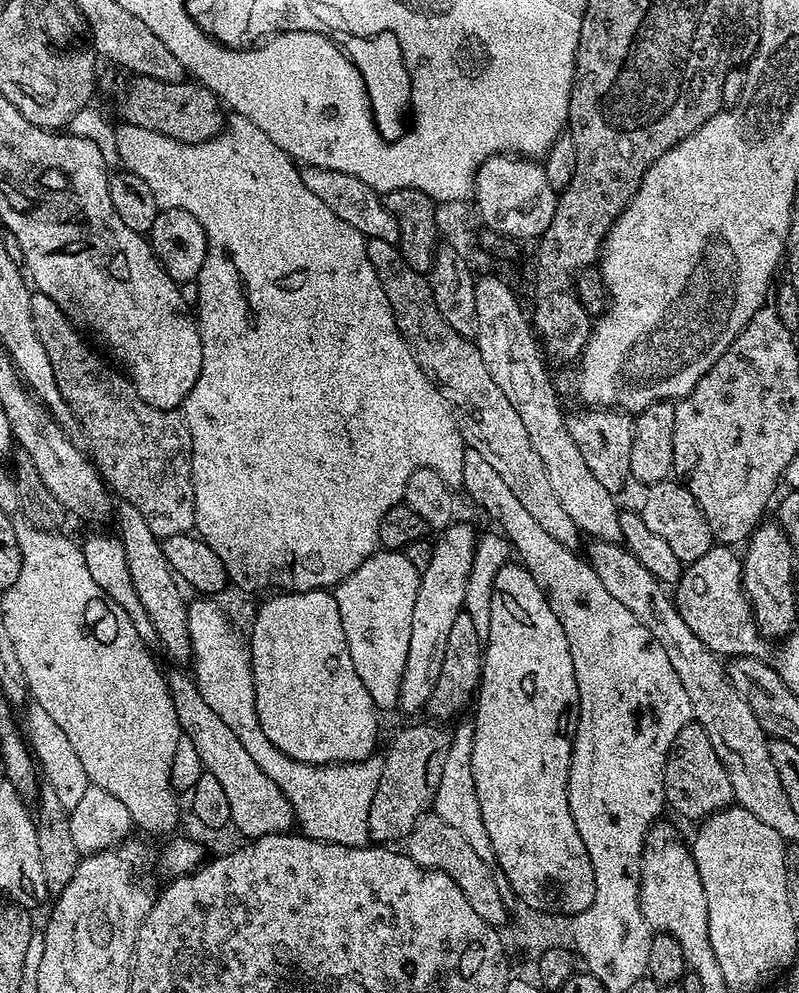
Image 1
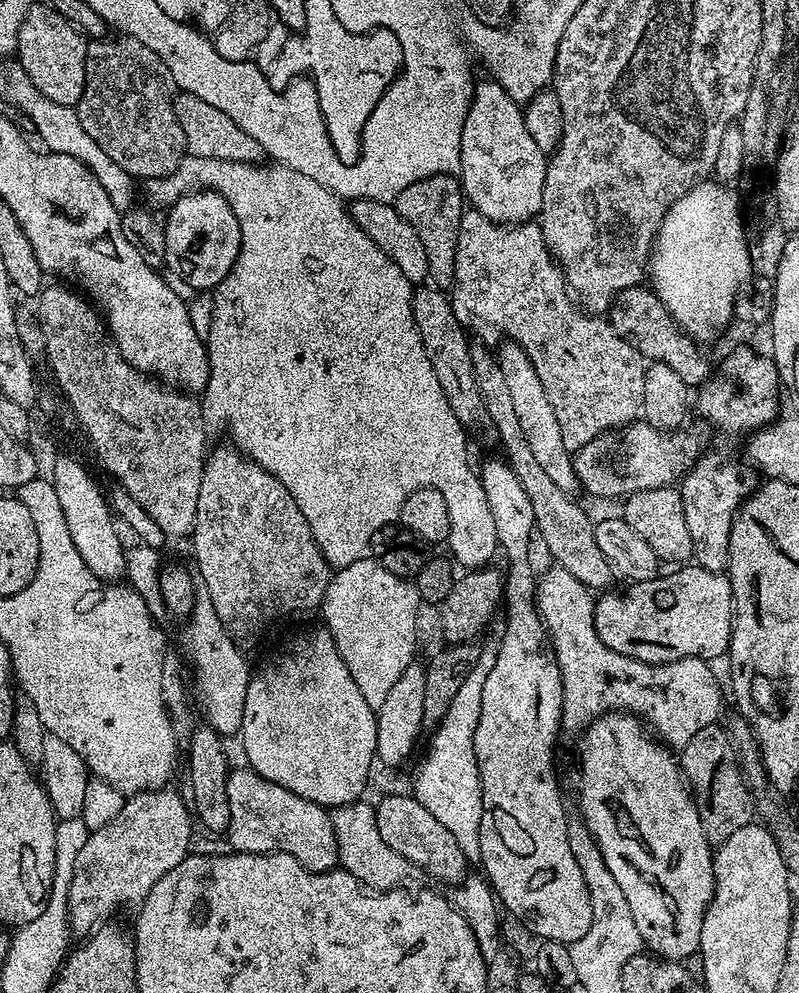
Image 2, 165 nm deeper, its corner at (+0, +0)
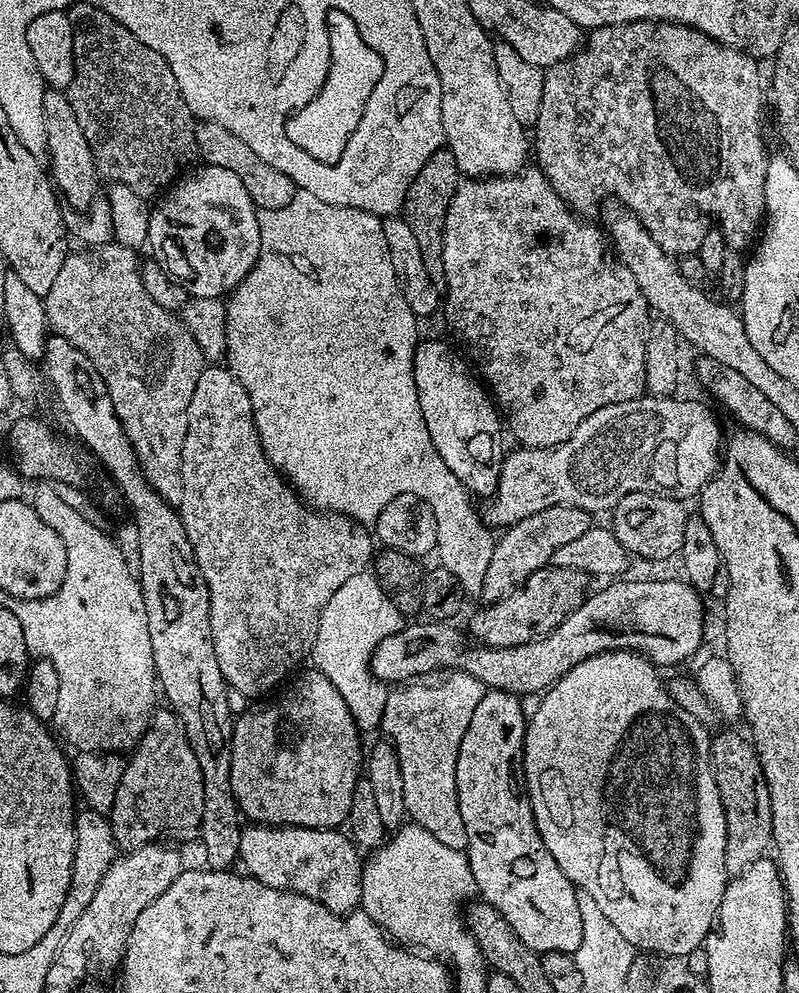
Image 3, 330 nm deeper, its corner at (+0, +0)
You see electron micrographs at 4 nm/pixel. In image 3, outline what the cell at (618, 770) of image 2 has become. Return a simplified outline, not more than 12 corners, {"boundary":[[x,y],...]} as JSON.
{"boundary":[[637,652],[524,729],[554,862],[644,954],[713,931],[710,732]]}

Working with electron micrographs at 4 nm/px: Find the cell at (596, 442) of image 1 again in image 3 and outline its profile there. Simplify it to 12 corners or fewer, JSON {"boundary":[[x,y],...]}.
{"boundary":[[536,166],[461,179],[442,316],[525,448],[646,392],[648,303]]}

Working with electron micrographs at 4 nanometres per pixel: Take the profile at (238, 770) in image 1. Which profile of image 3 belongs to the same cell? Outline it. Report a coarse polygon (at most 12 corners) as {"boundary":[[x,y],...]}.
{"boundary":[[249,823],[239,863],[326,910],[360,908],[361,849],[335,828]]}

